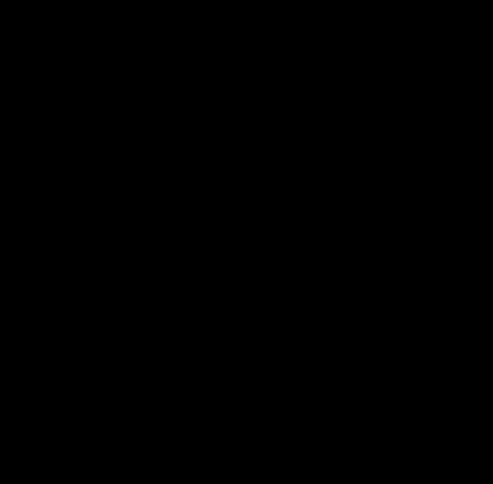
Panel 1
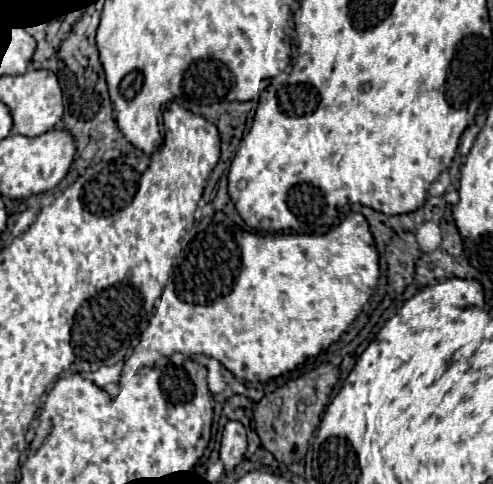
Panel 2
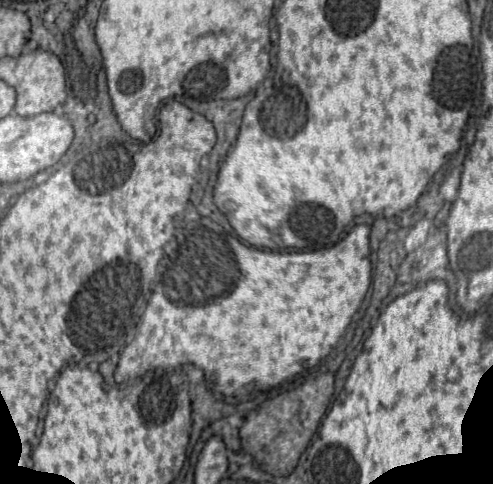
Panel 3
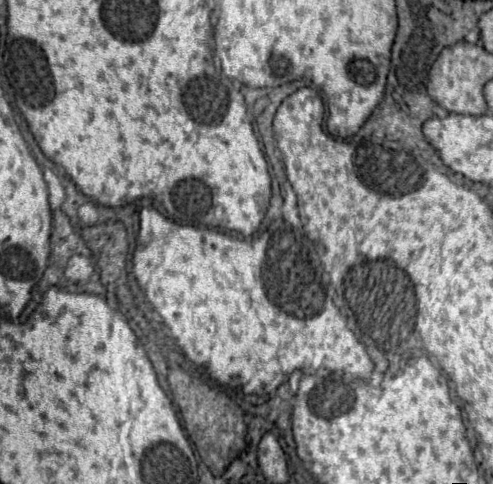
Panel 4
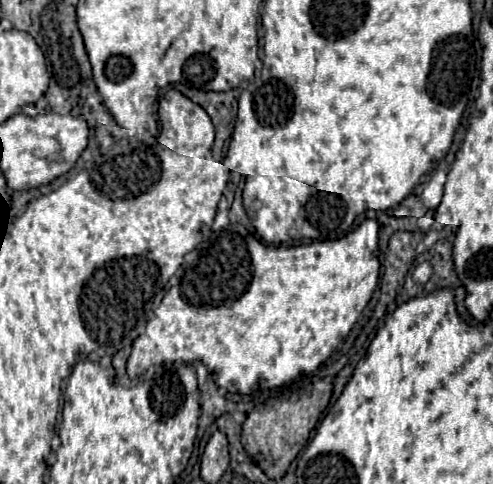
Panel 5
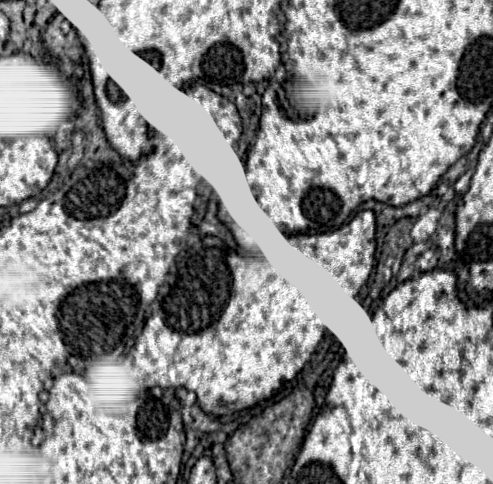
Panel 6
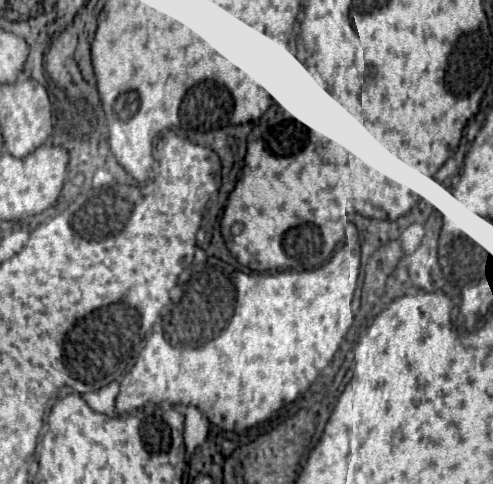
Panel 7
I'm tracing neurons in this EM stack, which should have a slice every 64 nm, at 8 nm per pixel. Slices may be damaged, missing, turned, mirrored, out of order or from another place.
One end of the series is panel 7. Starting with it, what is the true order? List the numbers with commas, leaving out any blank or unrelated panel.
7, 2, 6, 3, 5, 4

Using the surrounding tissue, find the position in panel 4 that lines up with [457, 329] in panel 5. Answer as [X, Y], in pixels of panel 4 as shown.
[34, 326]

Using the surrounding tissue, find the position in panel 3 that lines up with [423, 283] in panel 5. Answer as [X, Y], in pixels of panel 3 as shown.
[413, 276]

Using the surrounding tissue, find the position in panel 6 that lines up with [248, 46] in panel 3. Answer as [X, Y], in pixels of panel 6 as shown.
[259, 32]

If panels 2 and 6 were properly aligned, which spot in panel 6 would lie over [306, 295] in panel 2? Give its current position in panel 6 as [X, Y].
[283, 318]

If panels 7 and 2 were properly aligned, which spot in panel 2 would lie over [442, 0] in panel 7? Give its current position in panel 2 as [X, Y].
[445, 6]

